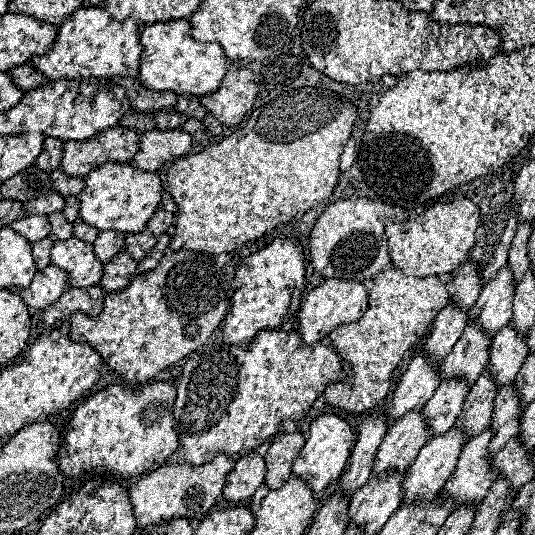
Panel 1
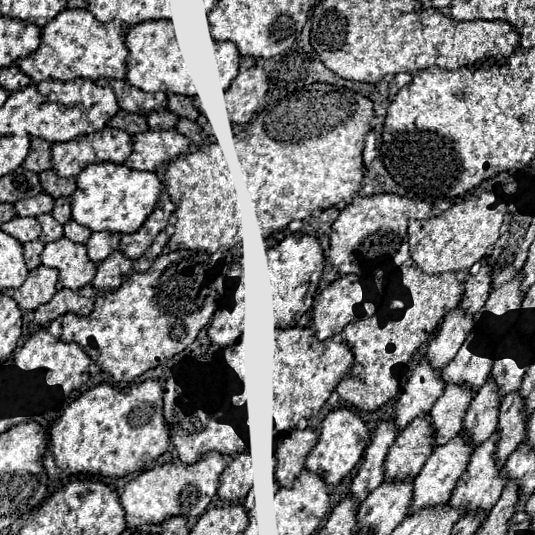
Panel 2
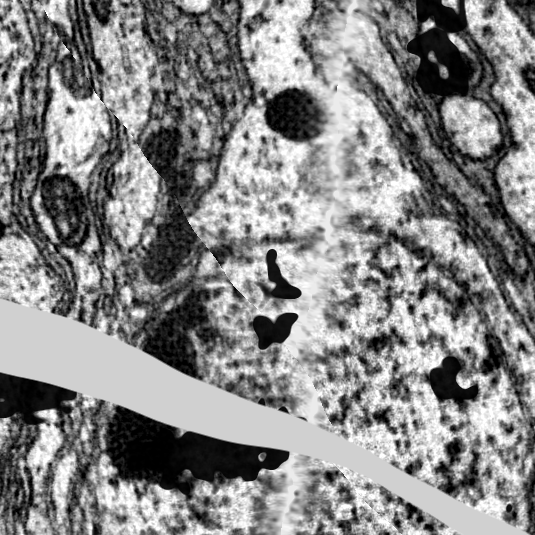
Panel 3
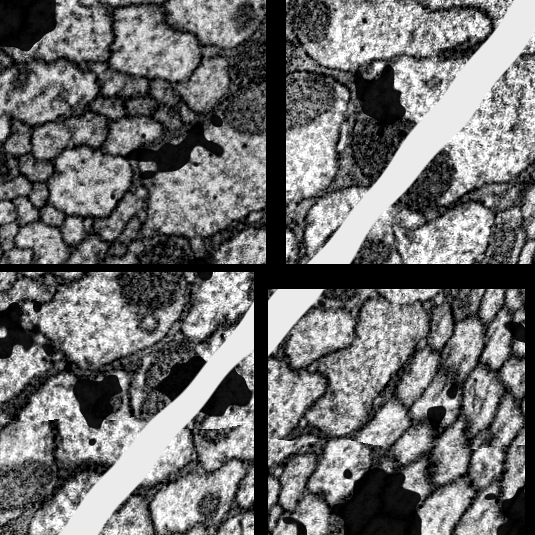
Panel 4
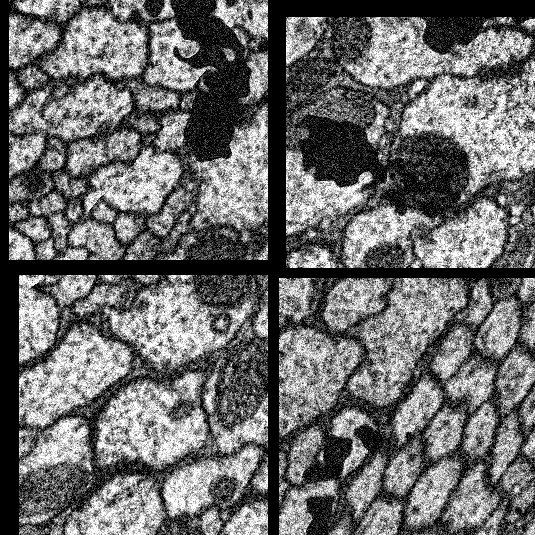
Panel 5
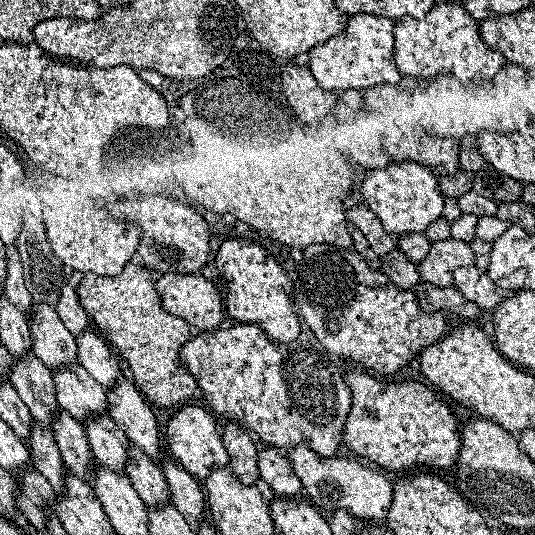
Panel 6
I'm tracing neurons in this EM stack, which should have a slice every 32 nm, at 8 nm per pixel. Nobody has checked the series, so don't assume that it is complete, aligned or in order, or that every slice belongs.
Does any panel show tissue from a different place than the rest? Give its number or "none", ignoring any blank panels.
3

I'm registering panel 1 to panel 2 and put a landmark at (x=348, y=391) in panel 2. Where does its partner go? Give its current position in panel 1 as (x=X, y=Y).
(x=337, y=392)

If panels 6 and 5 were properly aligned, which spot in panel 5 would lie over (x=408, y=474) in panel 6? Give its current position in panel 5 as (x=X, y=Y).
(x=144, y=469)

